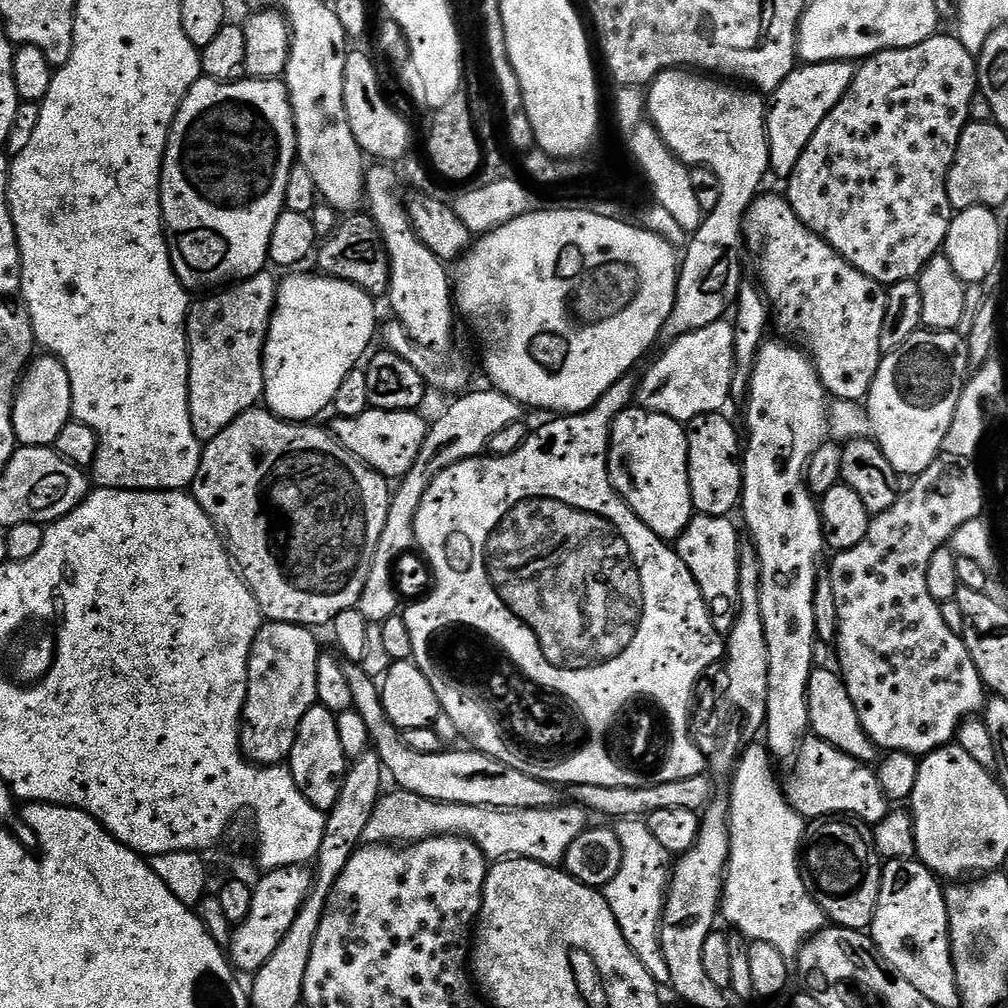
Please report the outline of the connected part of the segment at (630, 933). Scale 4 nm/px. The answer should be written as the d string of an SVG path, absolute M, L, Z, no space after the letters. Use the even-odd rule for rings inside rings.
M643 819L617 820L614 827L618 834L618 842L622 842L622 867L618 869L618 874L614 874L614 882L610 882L602 891L618 922L618 930L622 930L622 938L630 942L630 950L638 954L642 966L646 966L646 970L656 979L657 985L664 986L670 981L670 966L666 964L660 945L660 919L664 916L664 902L668 899L668 882L674 860L666 846L661 846L654 839L654 834L650 834L650 826Z

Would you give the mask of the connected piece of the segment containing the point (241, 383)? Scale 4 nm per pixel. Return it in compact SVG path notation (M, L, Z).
M265 270L254 274L249 280L241 280L215 294L205 295L208 296L205 300L191 305L188 313L188 409L194 434L201 442L222 434L234 418L261 403L264 395L264 343L272 312L276 309L278 287L277 277L272 277L270 272Z

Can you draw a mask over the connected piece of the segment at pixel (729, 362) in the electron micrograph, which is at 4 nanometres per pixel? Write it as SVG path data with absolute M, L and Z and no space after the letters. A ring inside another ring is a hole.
M727 319L714 322L702 330L694 330L667 345L668 349L649 366L636 385L635 403L647 412L666 414L687 422L702 414L724 412L728 400L733 399L732 374L734 358L734 330Z

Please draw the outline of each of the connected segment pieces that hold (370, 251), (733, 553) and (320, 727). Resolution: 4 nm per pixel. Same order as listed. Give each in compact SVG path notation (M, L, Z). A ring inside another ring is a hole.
M352 214L336 228L336 233L328 241L319 245L314 261L321 273L336 280L357 284L373 298L387 297L390 286L390 258L380 236L380 227L372 221L371 215Z
M693 515L686 530L674 542L676 552L686 562L686 570L694 574L694 582L702 590L708 613L720 626L731 626L740 610L738 558L742 532L738 524L736 529L734 521L727 516Z
M323 706L309 710L306 718L302 718L302 726L298 726L298 738L294 738L292 754L286 761L287 767L292 769L298 790L302 790L304 797L325 814L334 806L334 802L338 802L338 794L350 763L338 738L336 717L337 713Z

